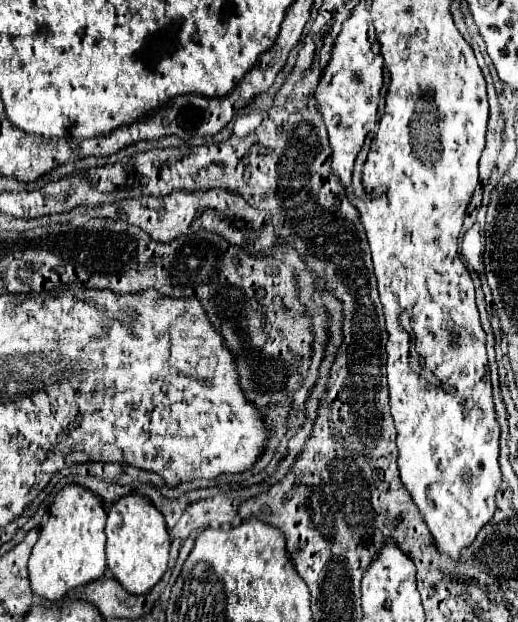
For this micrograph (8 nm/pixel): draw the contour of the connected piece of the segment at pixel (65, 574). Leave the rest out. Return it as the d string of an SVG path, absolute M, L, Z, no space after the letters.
M70 484L70 486L62 488L56 494L56 498L54 498L54 502L50 506L50 518L42 526L40 538L38 538L36 546L32 548L32 554L30 554L28 576L30 576L32 592L42 596L42 598L46 598L46 600L60 600L68 590L102 578L104 572L106 572L106 556L104 556L106 534L104 534L104 524L106 524L106 512L102 508L102 500L96 494L92 494L90 490L86 490L86 488L78 486L78 484Z

